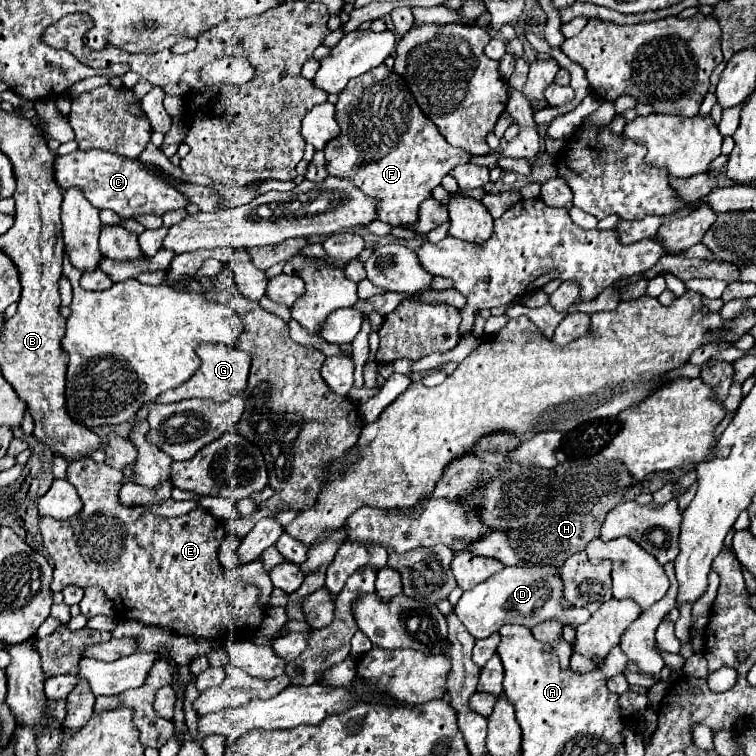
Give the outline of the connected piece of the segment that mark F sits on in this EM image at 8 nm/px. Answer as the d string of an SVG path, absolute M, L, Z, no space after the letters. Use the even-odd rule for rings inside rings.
M385 66L349 80L335 106L341 134L323 150L327 172L353 180L365 196L377 200L377 218L389 226L417 224L419 204L431 198L431 190L441 184L449 170L473 158L439 134L439 128L421 112L401 76Z

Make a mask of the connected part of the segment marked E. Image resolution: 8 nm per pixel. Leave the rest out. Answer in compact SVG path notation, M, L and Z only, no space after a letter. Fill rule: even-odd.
M91 458L69 464L67 480L77 488L83 500L81 514L71 520L39 520L45 548L55 566L51 590L61 592L69 584L81 588L99 586L113 600L119 618L137 620L183 636L197 636L207 640L251 640L263 620L263 610L257 604L259 590L245 582L225 578L225 566L219 560L219 548L227 536L227 522L201 506L177 518L159 518L143 508L125 508L117 498L121 478L123 472L107 464L99 464Z

